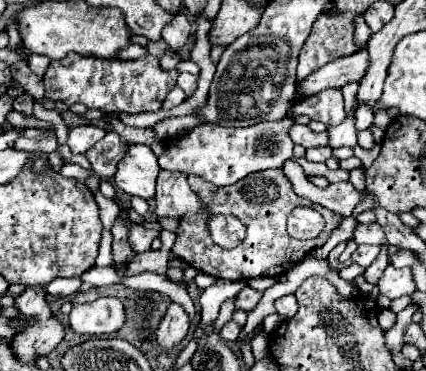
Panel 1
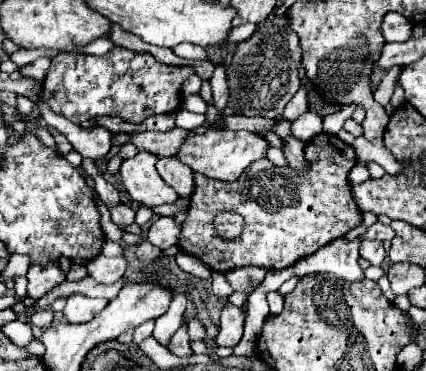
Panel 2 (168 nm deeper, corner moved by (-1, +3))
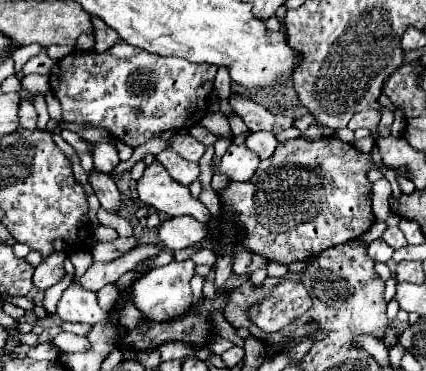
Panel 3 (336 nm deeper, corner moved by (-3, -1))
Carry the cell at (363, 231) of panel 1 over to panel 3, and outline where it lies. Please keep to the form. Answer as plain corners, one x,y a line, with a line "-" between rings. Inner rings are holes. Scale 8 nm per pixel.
393,226
393,228
387,228
387,230
383,232
381,240
383,240
383,242
387,242
391,248
401,248
401,246
405,246
405,244
407,244
407,242
405,242
405,236
403,236
403,232
401,232
397,226

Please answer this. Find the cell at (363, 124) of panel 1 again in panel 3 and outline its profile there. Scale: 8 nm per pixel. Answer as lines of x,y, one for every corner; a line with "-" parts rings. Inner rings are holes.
363,110
363,112
357,112
351,122
349,122
349,128
351,130
357,130
357,128
367,128
371,132
371,138
377,138
377,126
379,126
379,120
381,120
381,112
375,112
375,110

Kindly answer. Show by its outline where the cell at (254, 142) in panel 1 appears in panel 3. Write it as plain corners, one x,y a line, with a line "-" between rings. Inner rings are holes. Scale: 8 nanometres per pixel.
231,144
221,162
213,162
213,172
229,176
233,182
245,182
253,176
257,164
259,156
253,150
249,150
245,144

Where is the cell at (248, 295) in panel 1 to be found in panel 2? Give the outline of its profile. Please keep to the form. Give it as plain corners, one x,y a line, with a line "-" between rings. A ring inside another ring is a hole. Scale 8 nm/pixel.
243,266
243,268
233,268
227,272
227,282
231,284
233,290
251,290
259,282
263,282
267,270
265,268
255,268
255,266

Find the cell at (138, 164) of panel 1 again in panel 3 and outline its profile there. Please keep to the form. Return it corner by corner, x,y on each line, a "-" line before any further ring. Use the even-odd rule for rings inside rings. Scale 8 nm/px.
157,160
151,166
147,166
141,180
137,180
137,194
145,206
155,208
161,214
167,216
189,214
203,224
211,220
209,210
199,200
191,198
189,188
171,180

